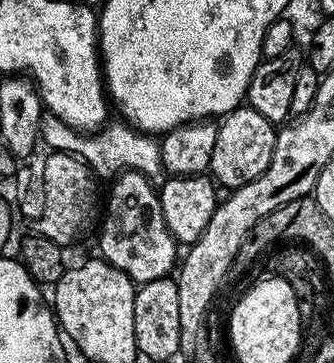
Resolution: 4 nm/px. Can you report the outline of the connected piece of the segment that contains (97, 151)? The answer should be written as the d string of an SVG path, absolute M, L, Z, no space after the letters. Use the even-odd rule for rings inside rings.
M47 112L39 123L39 137L44 145L49 146L48 149L74 154L84 160L98 179L111 180L120 172L136 171L152 184L162 185L167 176L163 170L158 141L152 135L140 132L125 122L118 123L108 123L93 133L82 133Z

